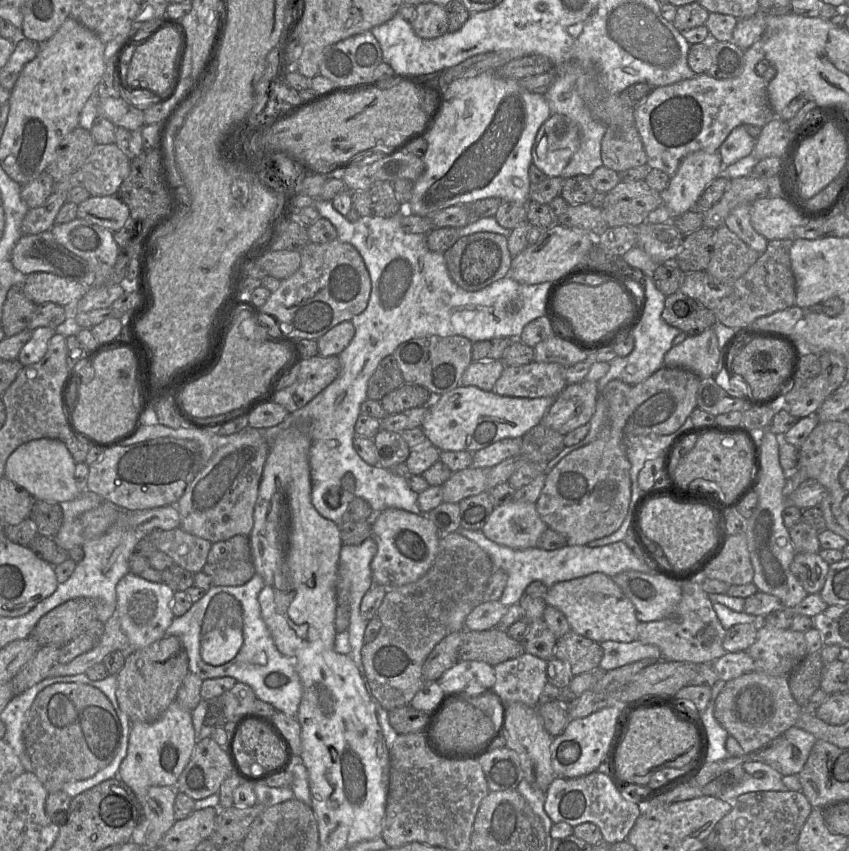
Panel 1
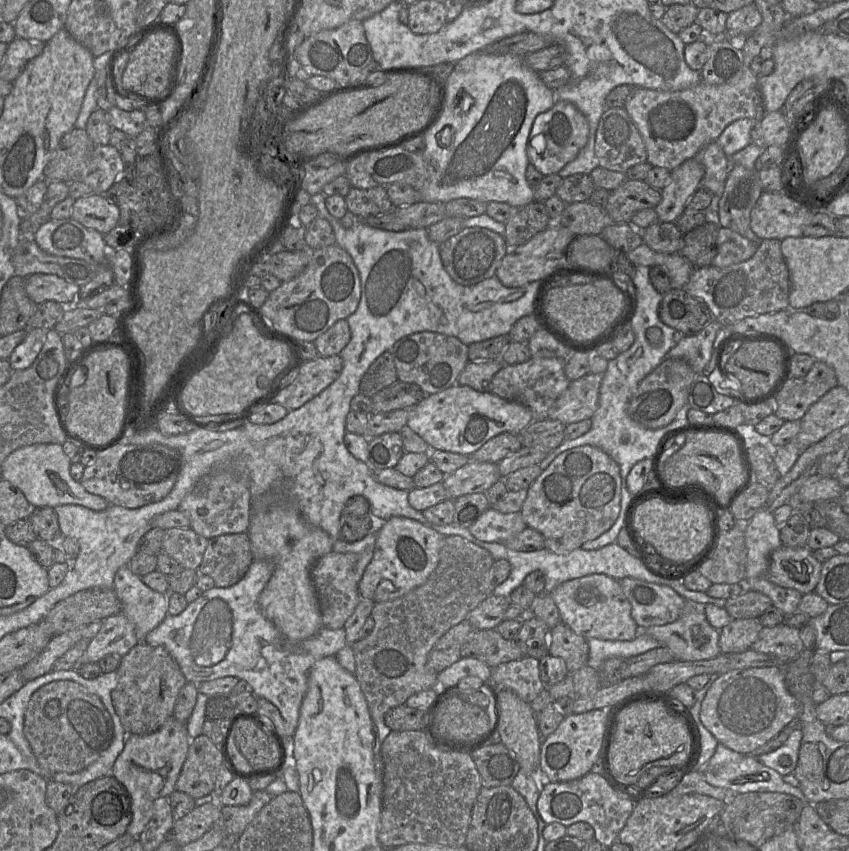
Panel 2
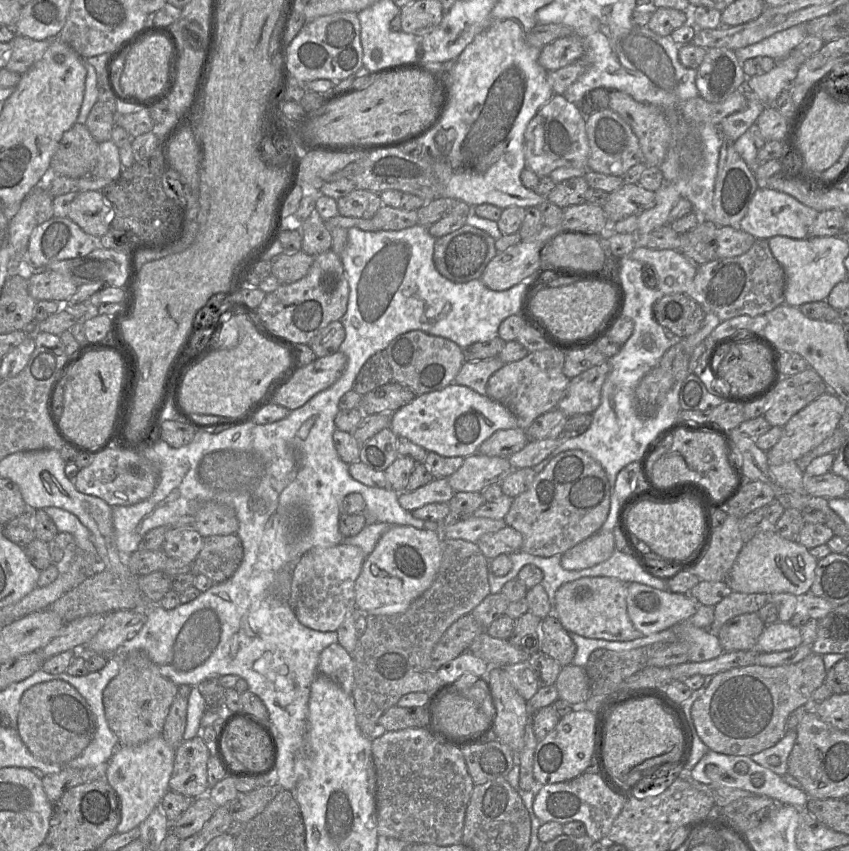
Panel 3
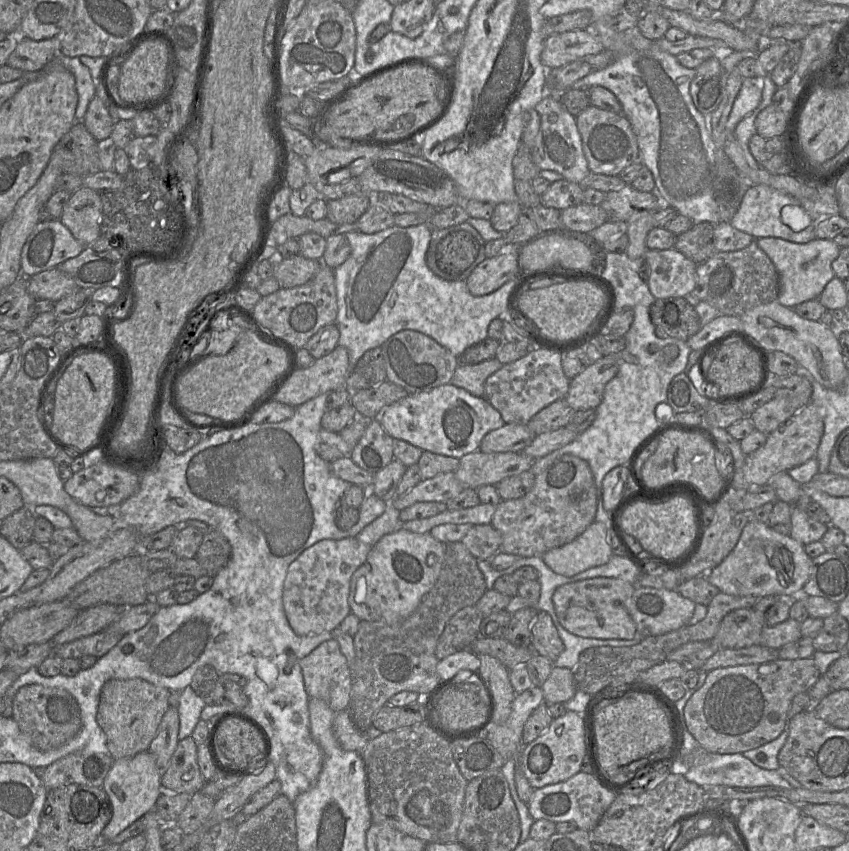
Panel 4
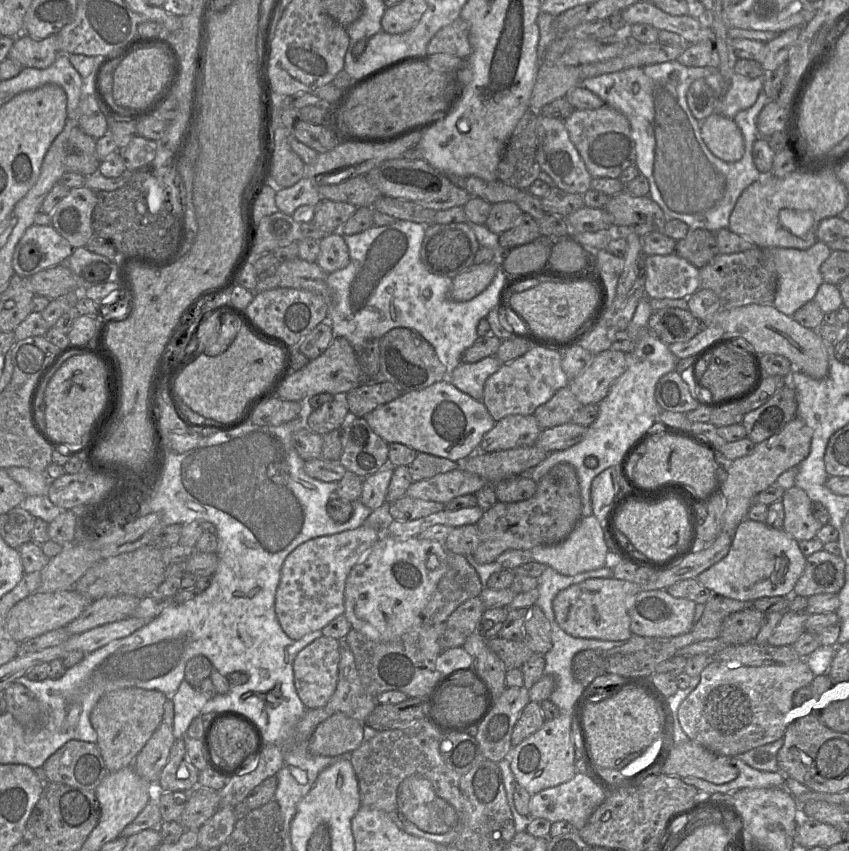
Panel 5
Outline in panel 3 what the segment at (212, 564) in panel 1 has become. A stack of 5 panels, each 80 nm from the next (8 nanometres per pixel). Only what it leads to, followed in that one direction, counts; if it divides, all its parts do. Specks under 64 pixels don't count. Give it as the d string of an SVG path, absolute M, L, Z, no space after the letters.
M236 533L209 536L204 539L192 572L209 577L214 584L222 583L235 574L243 557L243 544Z

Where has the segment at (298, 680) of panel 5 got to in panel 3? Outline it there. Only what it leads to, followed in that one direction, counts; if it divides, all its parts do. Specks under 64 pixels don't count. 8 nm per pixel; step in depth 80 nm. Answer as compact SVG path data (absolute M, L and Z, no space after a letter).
M333 643L322 650L319 657L318 674L337 683L347 694L352 693L354 685L354 663L339 643Z

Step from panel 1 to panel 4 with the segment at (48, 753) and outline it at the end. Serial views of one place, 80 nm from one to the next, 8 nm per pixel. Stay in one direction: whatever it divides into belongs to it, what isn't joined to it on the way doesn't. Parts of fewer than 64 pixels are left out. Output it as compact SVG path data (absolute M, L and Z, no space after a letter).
M28 685L21 687L12 698L12 719L33 746L40 751L59 748L71 740L82 728L80 708L65 689Z

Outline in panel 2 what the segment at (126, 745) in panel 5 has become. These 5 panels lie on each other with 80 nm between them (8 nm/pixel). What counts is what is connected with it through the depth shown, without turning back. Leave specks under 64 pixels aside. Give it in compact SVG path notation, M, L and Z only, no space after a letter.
M139 642L121 657L118 682L111 691L115 713L128 734L149 734L158 730L172 716L180 689L187 682L179 665L162 646Z

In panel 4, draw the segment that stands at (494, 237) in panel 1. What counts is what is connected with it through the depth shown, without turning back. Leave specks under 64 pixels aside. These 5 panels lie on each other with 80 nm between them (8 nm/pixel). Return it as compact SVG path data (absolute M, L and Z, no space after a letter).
M469 223L433 230L426 252L426 264L438 277L448 281L466 281L472 271L486 259L486 241Z

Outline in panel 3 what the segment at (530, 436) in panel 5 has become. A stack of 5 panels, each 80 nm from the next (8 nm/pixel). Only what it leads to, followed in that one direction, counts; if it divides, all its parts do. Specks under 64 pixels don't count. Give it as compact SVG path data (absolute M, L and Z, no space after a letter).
M523 429L498 430L486 439L478 448L478 453L485 456L509 458L519 452L528 443Z

